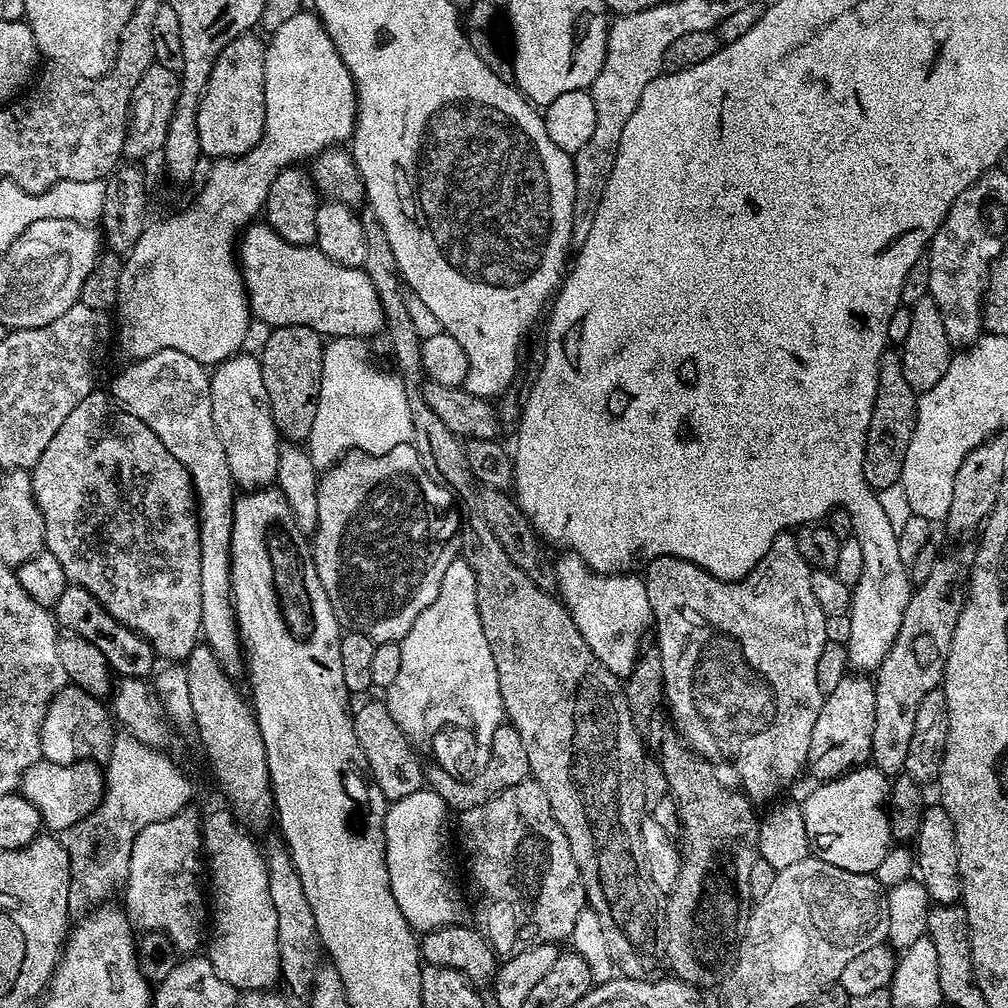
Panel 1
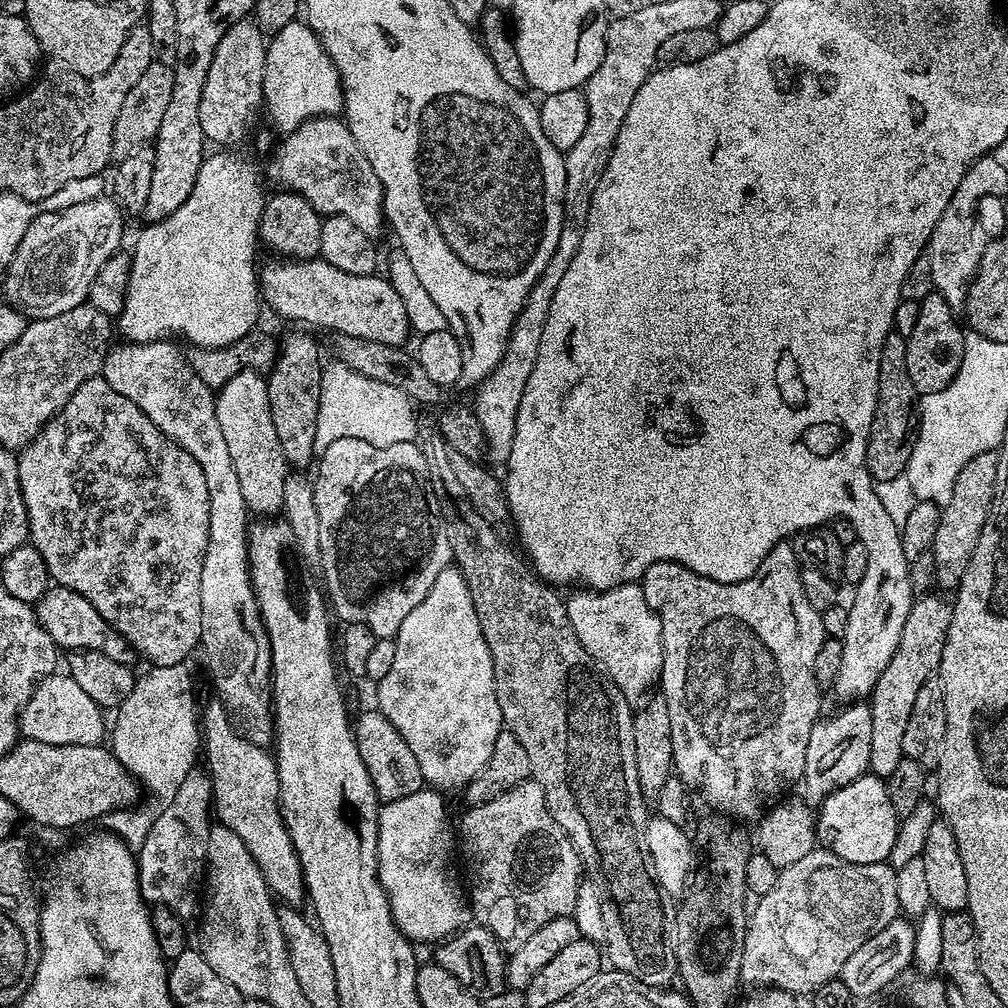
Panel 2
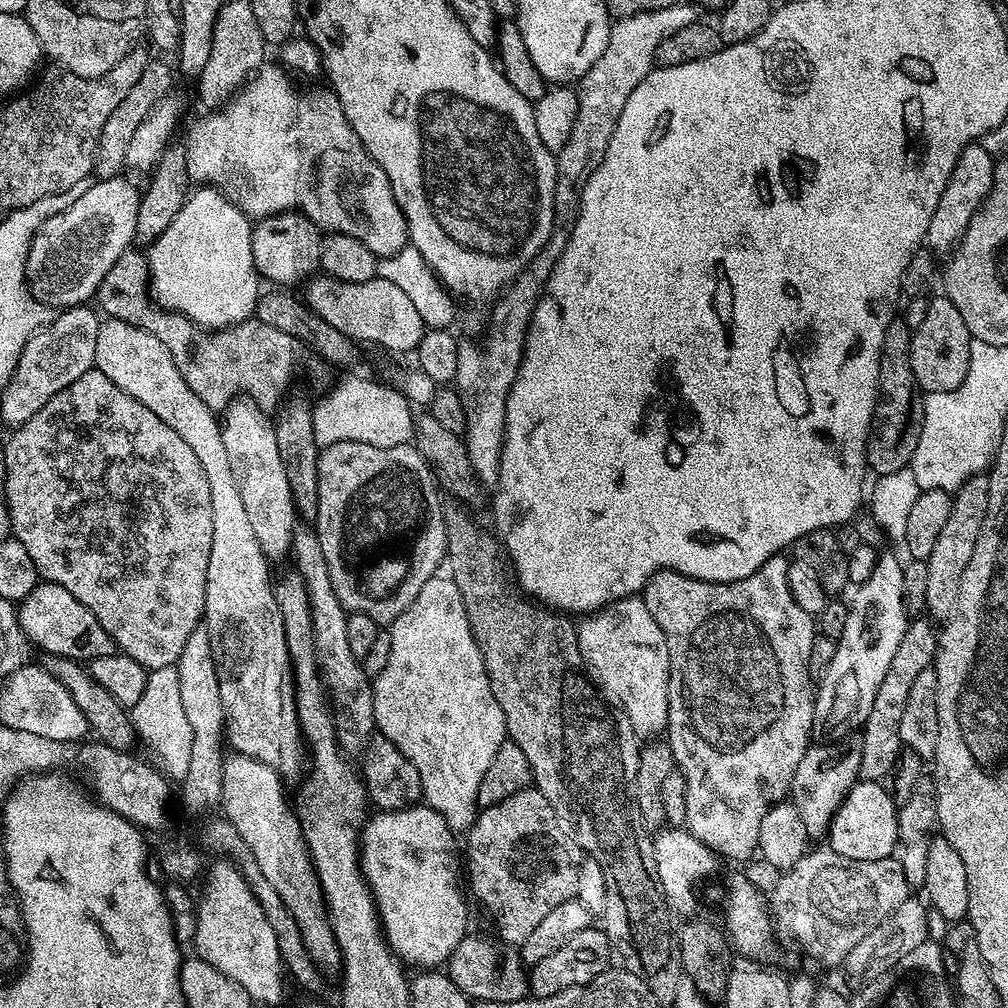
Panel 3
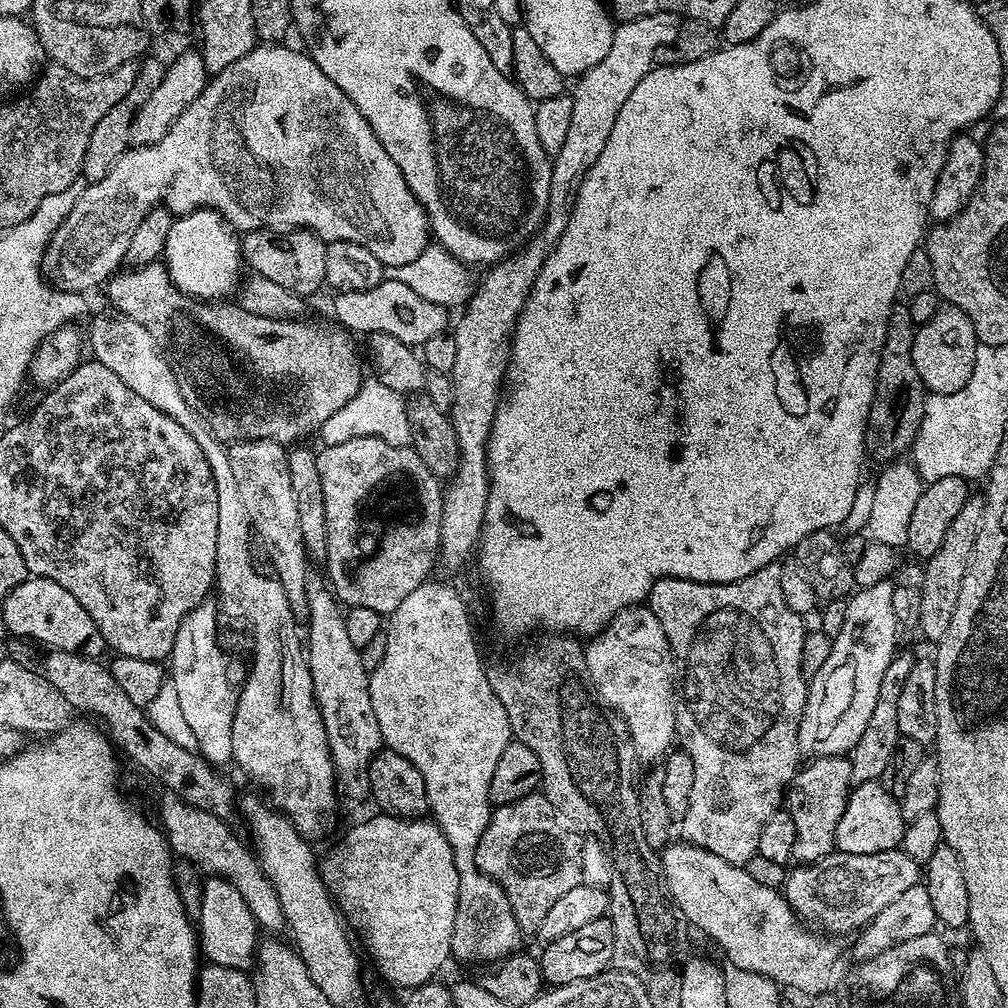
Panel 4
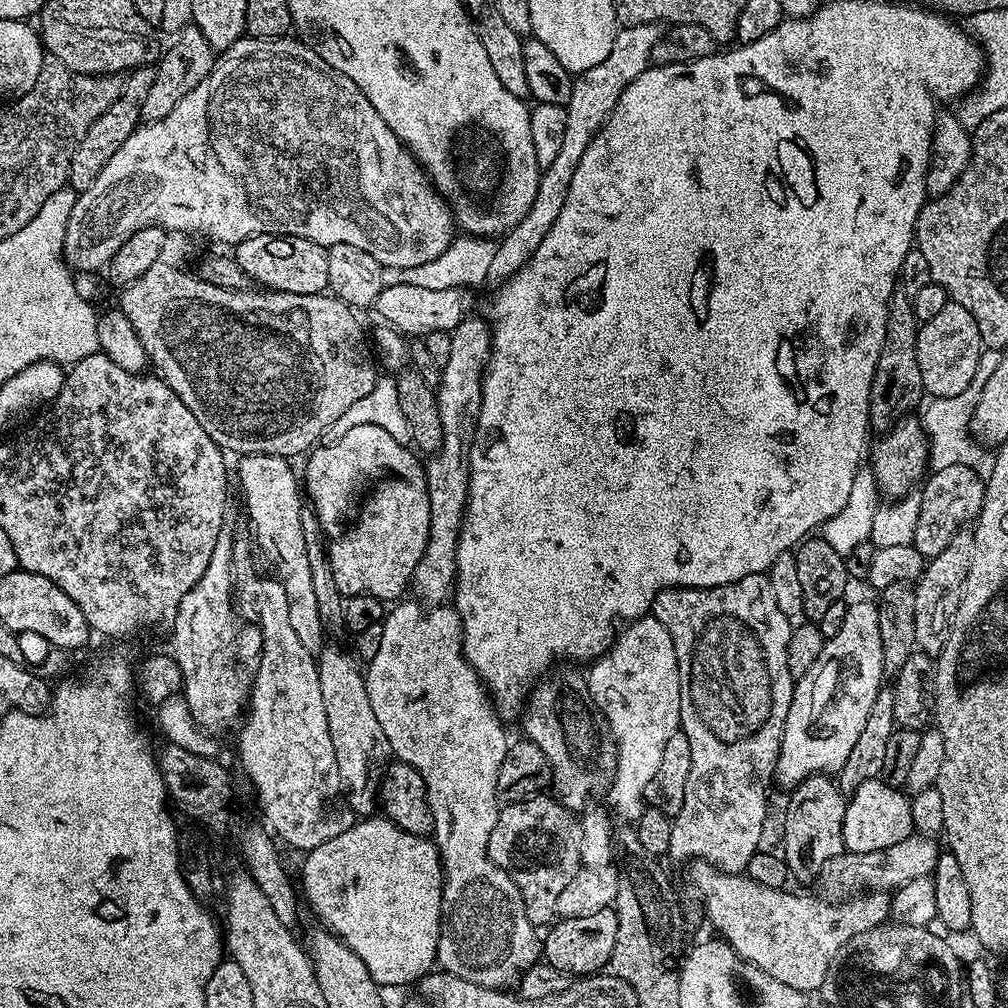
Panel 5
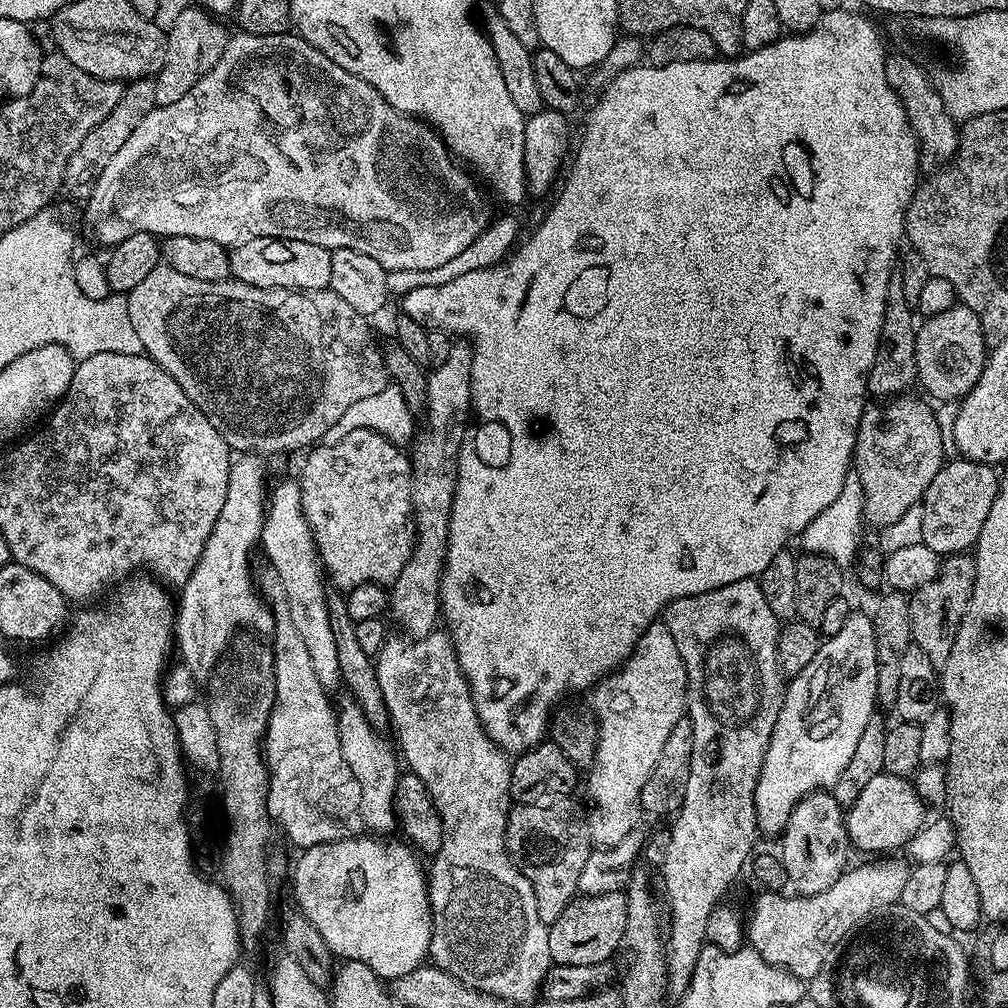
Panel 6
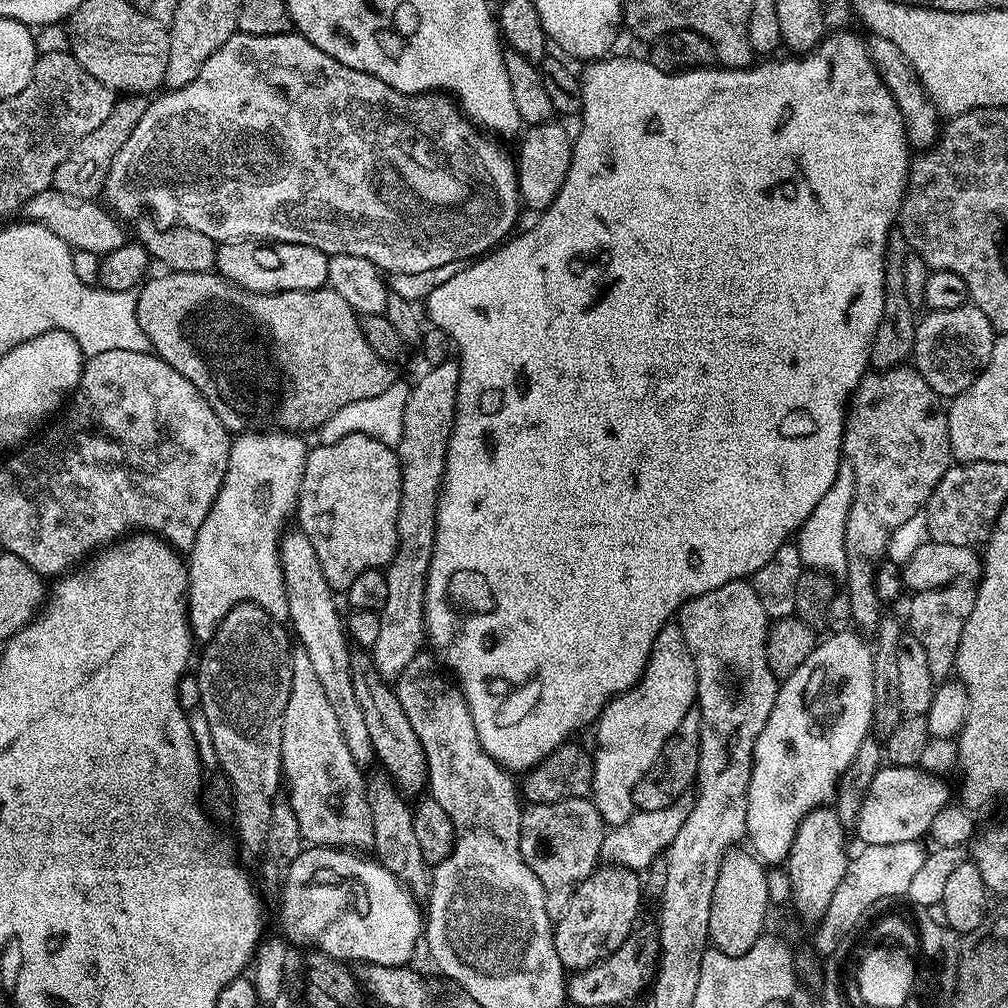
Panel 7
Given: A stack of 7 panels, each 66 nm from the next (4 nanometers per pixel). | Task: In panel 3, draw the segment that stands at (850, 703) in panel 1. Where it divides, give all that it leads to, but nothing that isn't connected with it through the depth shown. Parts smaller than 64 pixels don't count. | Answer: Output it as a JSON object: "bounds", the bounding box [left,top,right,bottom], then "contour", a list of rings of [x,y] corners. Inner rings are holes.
{"bounds":[790,738,862,841],"contour":[[[856,738],[813,743],[802,762],[798,762],[798,770],[794,770],[792,779],[790,802],[801,814],[806,834],[813,841],[823,841],[827,837],[832,815],[842,806],[853,784],[860,780],[861,766],[862,746]]]}

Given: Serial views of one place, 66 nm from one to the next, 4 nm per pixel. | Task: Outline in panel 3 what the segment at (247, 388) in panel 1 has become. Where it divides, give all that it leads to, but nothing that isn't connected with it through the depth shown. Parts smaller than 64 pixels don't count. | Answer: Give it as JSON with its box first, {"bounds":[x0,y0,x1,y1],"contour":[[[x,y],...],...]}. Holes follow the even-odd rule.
{"bounds":[220,398,298,558],"contour":[[[237,398],[224,409],[220,437],[222,446],[226,446],[226,459],[230,461],[230,470],[234,470],[234,482],[238,482],[238,490],[242,490],[242,503],[246,515],[250,517],[250,526],[254,529],[254,538],[258,538],[258,546],[269,558],[287,557],[292,550],[292,531],[298,523],[296,503],[292,500],[290,482],[286,482],[286,470],[282,467],[282,458],[278,455],[278,438],[273,421],[268,420],[269,413],[256,405],[253,400]]]}

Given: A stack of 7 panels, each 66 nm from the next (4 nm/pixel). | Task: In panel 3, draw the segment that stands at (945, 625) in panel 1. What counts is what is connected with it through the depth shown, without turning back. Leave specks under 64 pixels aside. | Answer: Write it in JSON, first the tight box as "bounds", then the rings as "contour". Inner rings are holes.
{"bounds":[858,618,937,781],"contour":[[[916,618],[911,621],[898,642],[898,651],[894,654],[886,675],[882,677],[882,686],[878,686],[878,695],[874,697],[874,706],[870,706],[870,718],[866,718],[858,739],[862,746],[862,766],[860,780],[883,781],[890,774],[898,754],[902,750],[898,729],[902,723],[902,713],[906,707],[906,698],[910,695],[915,679],[924,668],[933,667],[936,659],[937,629],[927,619]]]}

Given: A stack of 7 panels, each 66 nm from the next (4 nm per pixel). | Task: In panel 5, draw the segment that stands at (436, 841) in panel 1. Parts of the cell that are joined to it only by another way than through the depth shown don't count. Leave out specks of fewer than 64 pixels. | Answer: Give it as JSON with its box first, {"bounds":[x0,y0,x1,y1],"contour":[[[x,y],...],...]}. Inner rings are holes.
{"bounds":[302,818,444,989],"contour":[[[360,818],[350,826],[338,838],[330,838],[322,846],[313,848],[304,859],[304,888],[302,884],[302,896],[305,901],[312,903],[316,916],[321,925],[338,936],[362,962],[366,962],[366,970],[370,970],[370,978],[380,985],[381,989],[400,988],[403,984],[415,985],[423,976],[433,971],[436,964],[436,951],[438,950],[438,938],[440,937],[440,915],[442,914],[442,894],[444,893],[444,867],[440,864],[440,850],[436,846],[435,839],[428,836],[415,836],[406,830],[402,830],[397,824],[391,824],[387,818]]]}

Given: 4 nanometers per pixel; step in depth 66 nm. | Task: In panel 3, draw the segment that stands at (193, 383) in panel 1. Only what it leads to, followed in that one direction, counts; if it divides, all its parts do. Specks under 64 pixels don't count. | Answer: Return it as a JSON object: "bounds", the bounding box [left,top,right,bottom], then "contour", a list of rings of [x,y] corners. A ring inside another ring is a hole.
{"bounds":[94,318,306,778],"contour":[[[104,318],[100,321],[98,344],[94,346],[94,367],[118,390],[126,390],[130,398],[142,402],[146,410],[154,410],[170,430],[182,437],[182,442],[194,450],[198,462],[202,462],[202,470],[206,470],[206,482],[210,482],[210,502],[214,506],[214,539],[210,545],[210,562],[206,566],[206,602],[204,603],[203,627],[208,634],[210,650],[217,666],[224,664],[224,655],[236,651],[240,659],[240,669],[236,676],[225,675],[220,682],[220,701],[224,711],[224,731],[231,751],[241,752],[250,758],[258,758],[258,762],[266,762],[281,778],[299,777],[300,759],[305,759],[306,745],[302,739],[300,720],[296,716],[296,686],[292,674],[292,659],[288,653],[286,630],[282,622],[280,607],[276,601],[274,576],[268,573],[269,557],[264,555],[258,546],[258,538],[254,538],[254,529],[250,526],[250,517],[246,515],[242,503],[242,490],[238,490],[238,482],[234,482],[234,470],[230,470],[230,461],[226,459],[226,446],[222,446],[220,430],[221,421],[217,413],[211,412],[186,386],[186,378],[174,366],[174,358],[170,358],[170,350],[158,342],[153,332],[148,332],[136,324],[127,324],[124,320]]]}

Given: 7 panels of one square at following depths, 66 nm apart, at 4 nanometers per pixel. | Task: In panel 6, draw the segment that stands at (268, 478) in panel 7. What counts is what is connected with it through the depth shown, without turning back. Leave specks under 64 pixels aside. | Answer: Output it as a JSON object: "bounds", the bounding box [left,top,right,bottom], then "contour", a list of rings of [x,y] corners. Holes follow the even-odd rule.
{"bounds":[174,454,266,678],"contour":[[[244,454],[233,463],[222,514],[218,514],[218,522],[214,522],[210,538],[206,538],[206,546],[202,550],[202,558],[198,558],[198,566],[194,566],[190,578],[182,585],[181,592],[184,593],[181,594],[180,600],[178,596],[178,607],[174,612],[174,644],[178,652],[180,648],[180,656],[184,659],[183,667],[196,678],[208,676],[215,670],[216,663],[220,660],[220,651],[229,647],[228,639],[239,624],[252,624],[266,616],[265,605],[262,600],[260,605],[260,600],[252,589],[252,572],[248,569],[248,559],[251,558],[252,551],[257,551],[260,543],[266,507],[264,464],[260,460],[263,459],[259,455]]]}

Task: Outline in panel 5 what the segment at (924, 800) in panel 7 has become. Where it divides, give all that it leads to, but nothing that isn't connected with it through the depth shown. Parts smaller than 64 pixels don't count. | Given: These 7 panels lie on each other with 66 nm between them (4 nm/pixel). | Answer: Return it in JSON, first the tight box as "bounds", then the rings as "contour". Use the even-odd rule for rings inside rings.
{"bounds":[842,778,913,854],"contour":[[[883,778],[867,780],[847,797],[846,818],[842,822],[842,838],[847,851],[858,854],[870,854],[870,850],[886,850],[886,846],[895,846],[908,836],[913,835],[912,800],[899,788],[892,788]]]}

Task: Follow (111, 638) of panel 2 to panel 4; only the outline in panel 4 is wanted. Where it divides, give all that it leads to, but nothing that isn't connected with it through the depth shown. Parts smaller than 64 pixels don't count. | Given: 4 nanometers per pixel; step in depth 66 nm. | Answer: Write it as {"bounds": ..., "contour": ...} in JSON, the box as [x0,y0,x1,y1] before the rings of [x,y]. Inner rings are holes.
{"bounds":[2,575,106,657],"contour":[[[29,575],[10,594],[2,598],[4,604],[4,616],[2,622],[7,626],[9,633],[16,638],[27,638],[41,646],[66,650],[74,654],[103,657],[106,645],[98,626],[94,626],[94,618],[82,610],[78,598],[58,586],[58,582],[50,582],[50,578]]]}

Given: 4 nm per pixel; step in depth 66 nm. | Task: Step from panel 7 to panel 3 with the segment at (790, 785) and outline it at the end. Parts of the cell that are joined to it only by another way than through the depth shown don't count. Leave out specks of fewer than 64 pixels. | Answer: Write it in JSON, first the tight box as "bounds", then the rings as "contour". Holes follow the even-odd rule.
{"bounds":[812,552,910,741],"contour":[[[888,552],[885,556],[883,553],[872,571],[870,587],[857,591],[860,593],[856,601],[848,604],[846,630],[842,630],[842,638],[836,641],[834,662],[830,662],[816,688],[812,730],[821,741],[843,740],[863,729],[866,718],[870,718],[870,706],[874,706],[878,686],[882,686],[882,677],[910,623],[910,615],[904,608],[903,570],[902,560],[894,553]]]}

